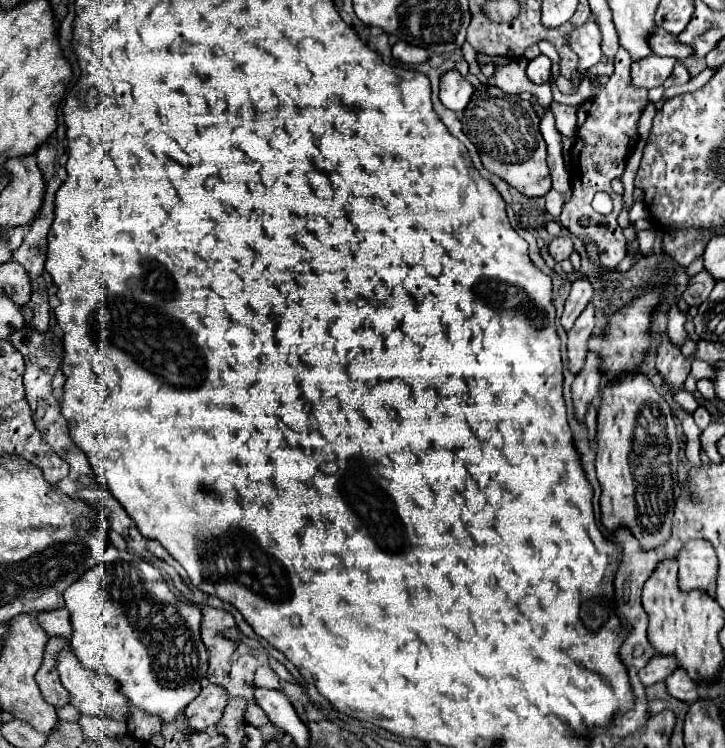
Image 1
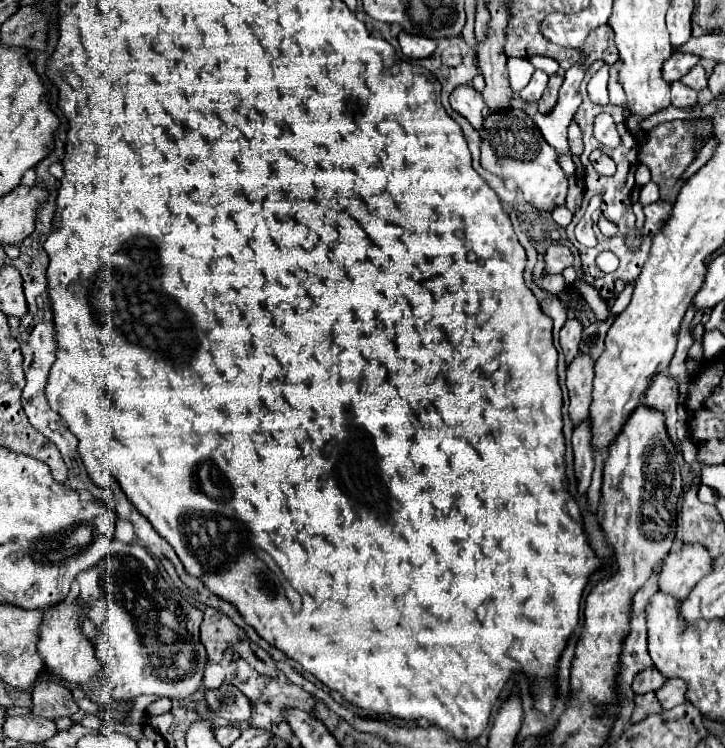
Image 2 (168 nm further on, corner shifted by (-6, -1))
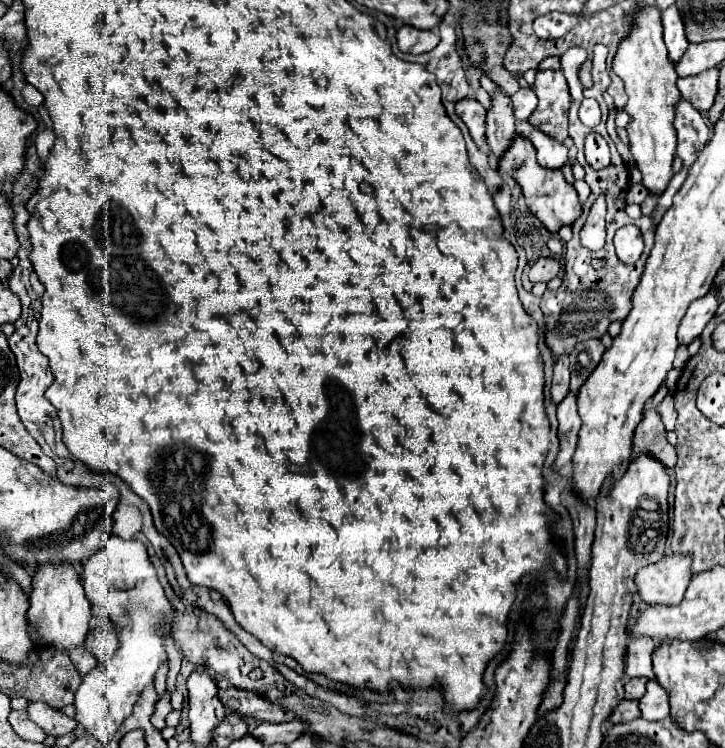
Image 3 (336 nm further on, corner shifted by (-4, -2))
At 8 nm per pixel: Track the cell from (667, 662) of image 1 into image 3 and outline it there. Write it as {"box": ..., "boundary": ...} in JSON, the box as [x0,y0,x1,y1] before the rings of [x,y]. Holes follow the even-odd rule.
{"box":[625,678,647,700],"boundary":[[[629,678],[627,686],[625,686],[625,698],[639,700],[645,692],[645,684],[647,684],[647,680],[643,680],[643,678]]]}

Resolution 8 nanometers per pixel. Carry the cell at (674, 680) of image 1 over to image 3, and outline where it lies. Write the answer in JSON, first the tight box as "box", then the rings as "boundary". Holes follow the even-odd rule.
{"box":[639,680,669,720],"boundary":[[[655,680],[647,682],[645,694],[639,700],[639,710],[643,720],[663,720],[669,716],[667,692]]]}

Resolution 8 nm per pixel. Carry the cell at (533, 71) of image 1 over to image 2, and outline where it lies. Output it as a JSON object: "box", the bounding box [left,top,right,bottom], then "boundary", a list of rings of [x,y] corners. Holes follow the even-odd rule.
{"box":[519,69,549,103],"boundary":[[[537,69],[537,71],[533,73],[531,81],[527,83],[527,87],[519,93],[519,97],[521,97],[523,101],[527,101],[527,103],[537,103],[537,101],[541,99],[541,95],[543,95],[545,87],[547,87],[547,79],[549,79],[547,73],[541,71],[541,69]]]}

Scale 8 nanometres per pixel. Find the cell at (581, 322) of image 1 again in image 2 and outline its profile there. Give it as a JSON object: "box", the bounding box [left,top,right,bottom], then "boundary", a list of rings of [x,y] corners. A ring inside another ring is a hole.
{"box":[567,353,595,427],"boundary":[[[577,353],[573,363],[567,367],[567,389],[569,389],[569,415],[573,427],[587,419],[591,405],[591,381],[595,377],[595,359],[589,353]]]}

